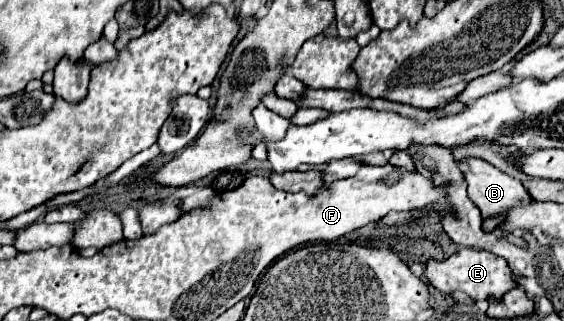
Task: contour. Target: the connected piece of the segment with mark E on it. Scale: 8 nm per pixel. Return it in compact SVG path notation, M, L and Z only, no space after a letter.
M460 249L458 253L450 255L446 261L426 261L424 267L424 277L428 279L428 283L432 287L436 287L438 291L450 293L450 291L464 291L466 295L470 295L476 303L486 301L488 297L496 297L500 299L508 289L516 287L516 283L510 277L510 267L508 263L488 251L478 251L478 249Z

